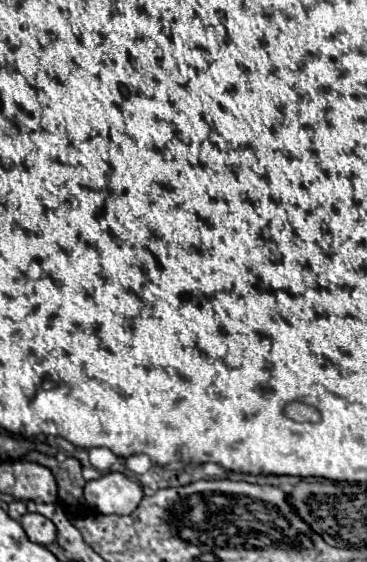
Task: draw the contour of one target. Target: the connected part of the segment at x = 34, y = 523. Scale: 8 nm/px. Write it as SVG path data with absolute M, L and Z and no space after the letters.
M26 513L20 523L34 543L50 545L56 539L56 525L40 513Z

